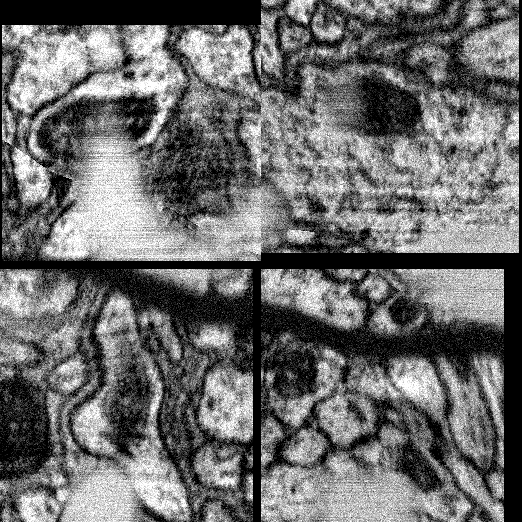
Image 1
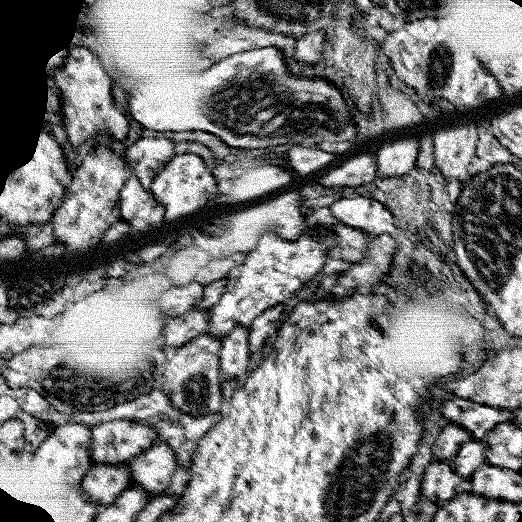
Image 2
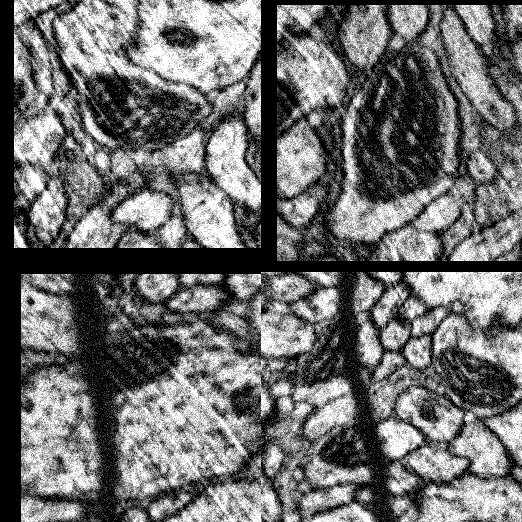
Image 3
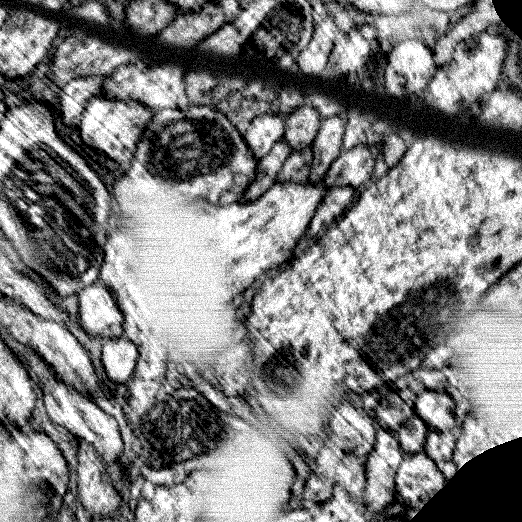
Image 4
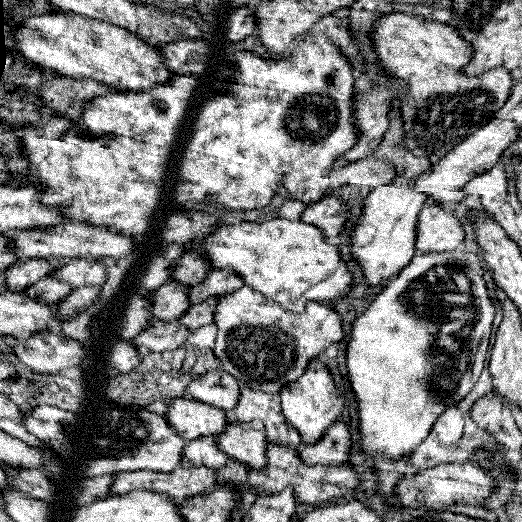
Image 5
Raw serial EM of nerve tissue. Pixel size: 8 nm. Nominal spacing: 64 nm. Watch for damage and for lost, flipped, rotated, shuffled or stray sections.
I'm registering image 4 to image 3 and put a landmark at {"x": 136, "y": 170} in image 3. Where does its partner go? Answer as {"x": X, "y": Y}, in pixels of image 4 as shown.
{"x": 154, "y": 384}

